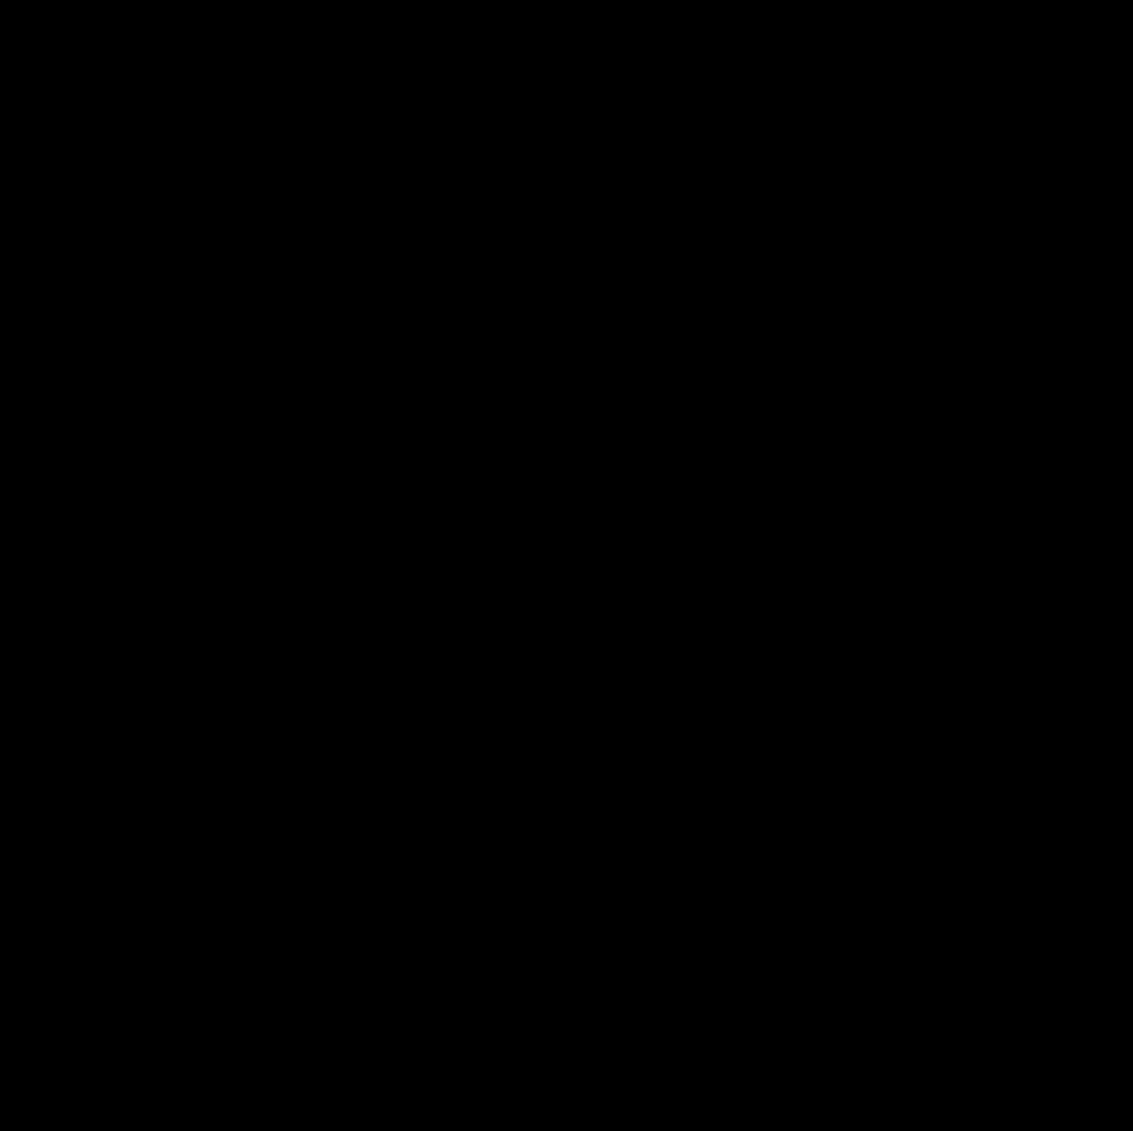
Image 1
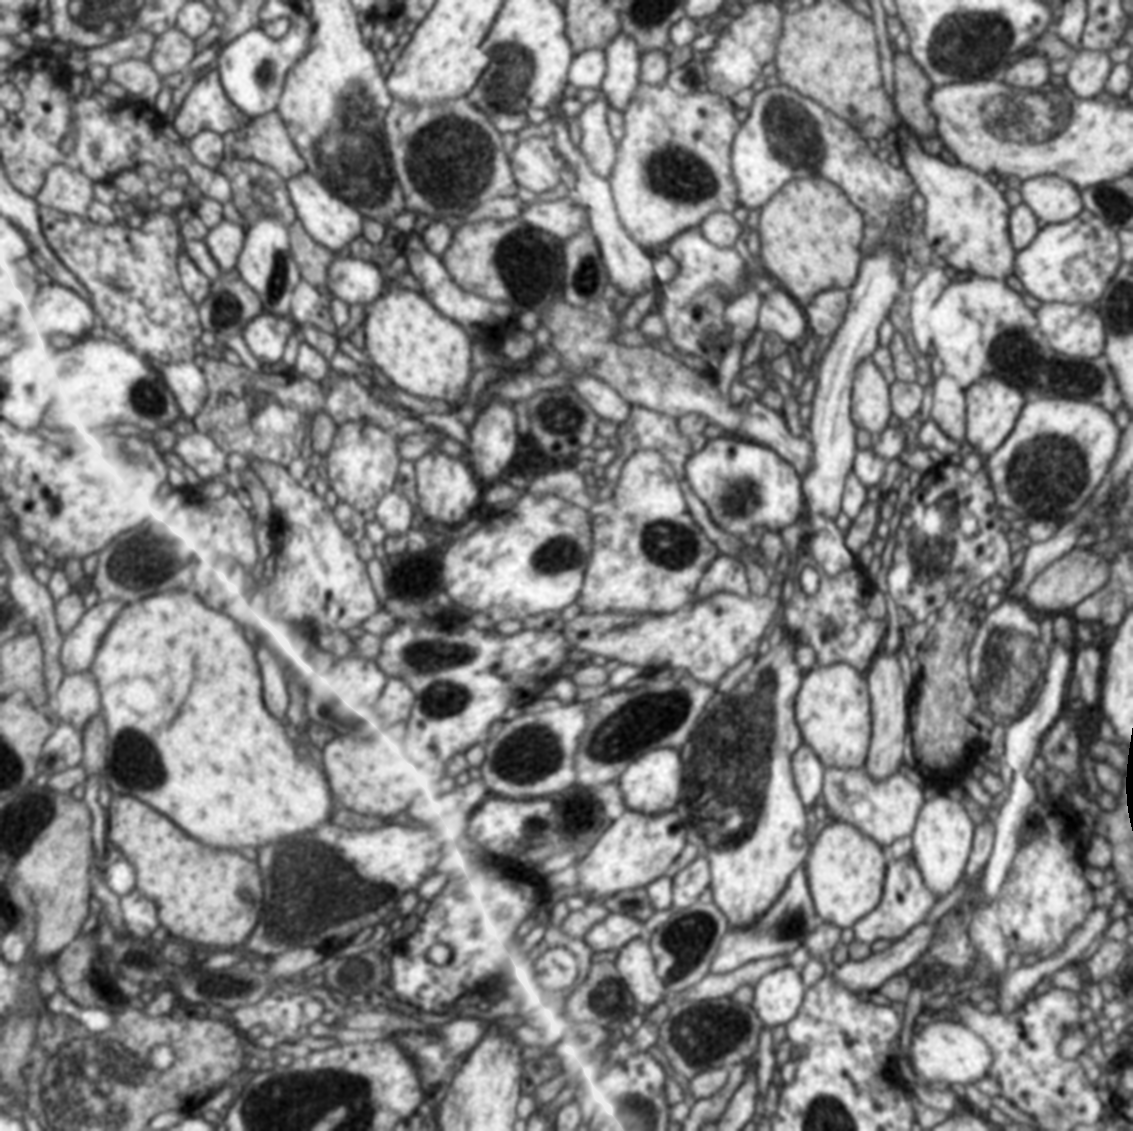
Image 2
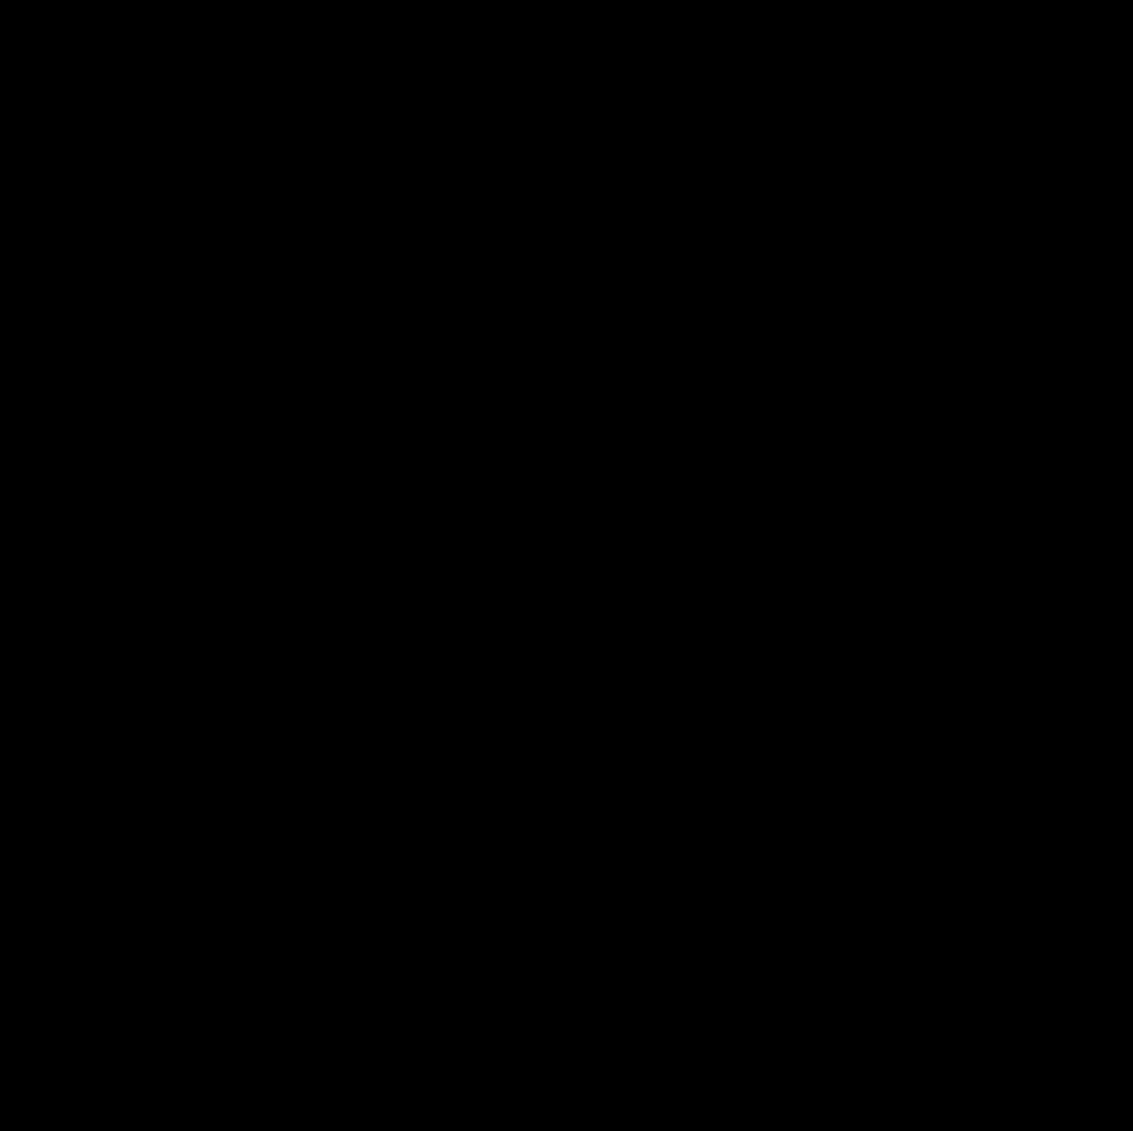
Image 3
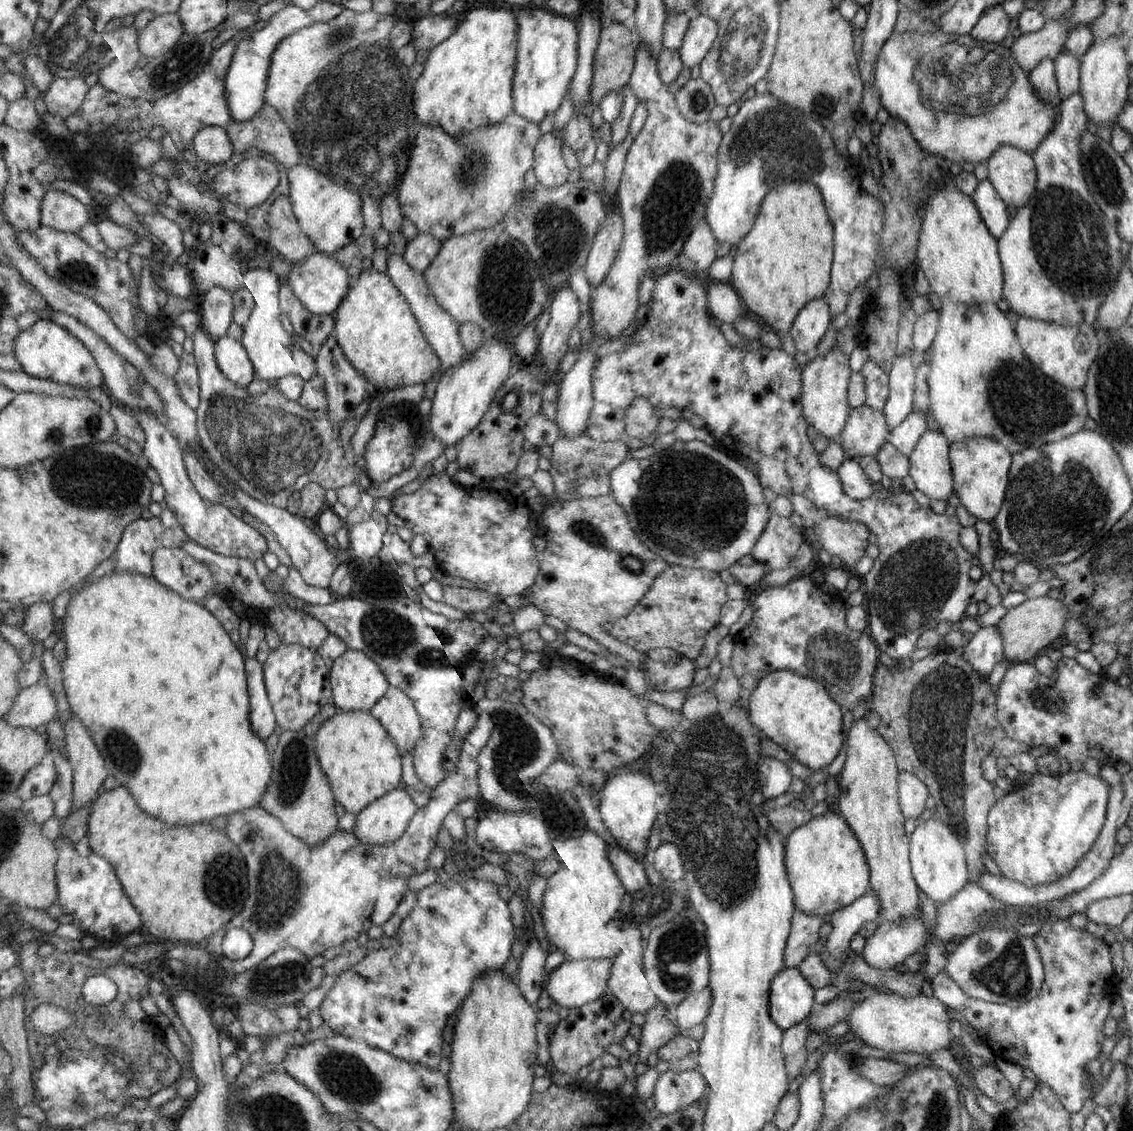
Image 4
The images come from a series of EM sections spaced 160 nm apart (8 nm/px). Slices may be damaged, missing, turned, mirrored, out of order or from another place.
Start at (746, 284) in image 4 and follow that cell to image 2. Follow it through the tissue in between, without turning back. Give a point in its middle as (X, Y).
(811, 238)

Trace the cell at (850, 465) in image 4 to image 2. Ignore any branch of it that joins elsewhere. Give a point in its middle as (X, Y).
(867, 469)

